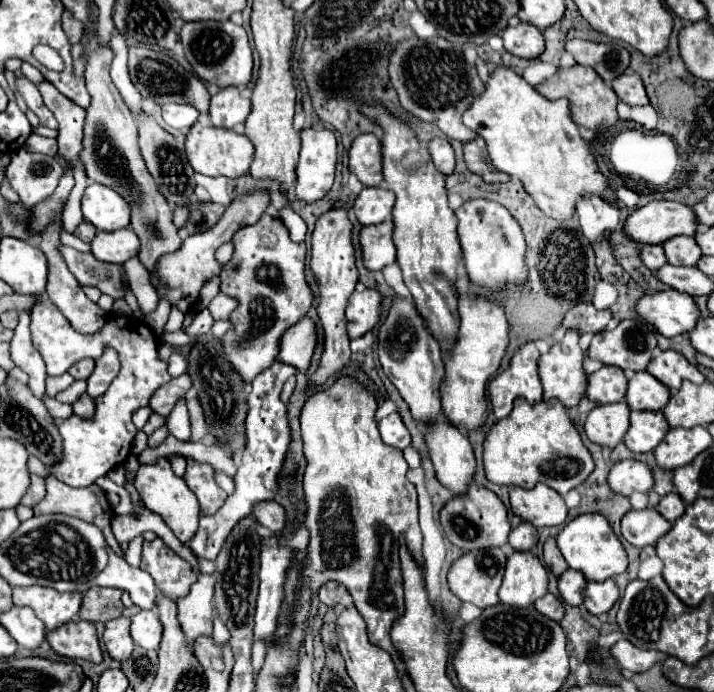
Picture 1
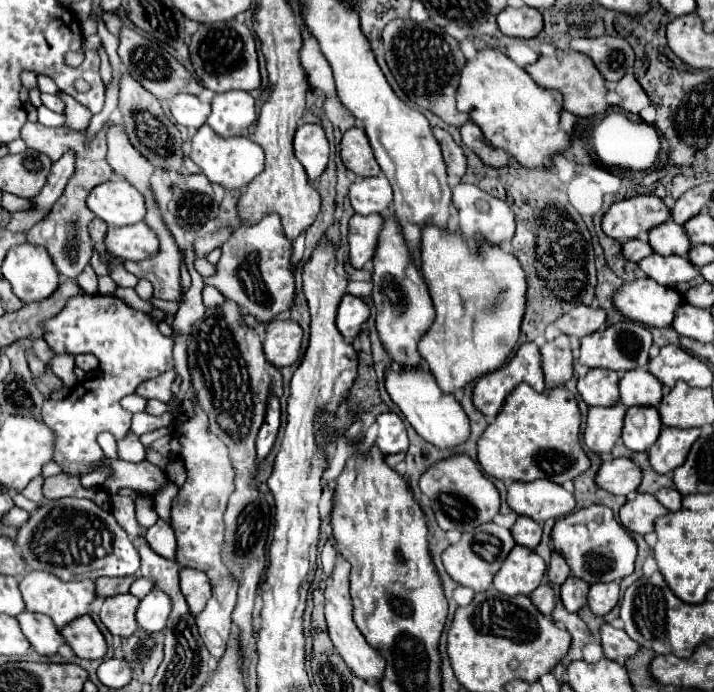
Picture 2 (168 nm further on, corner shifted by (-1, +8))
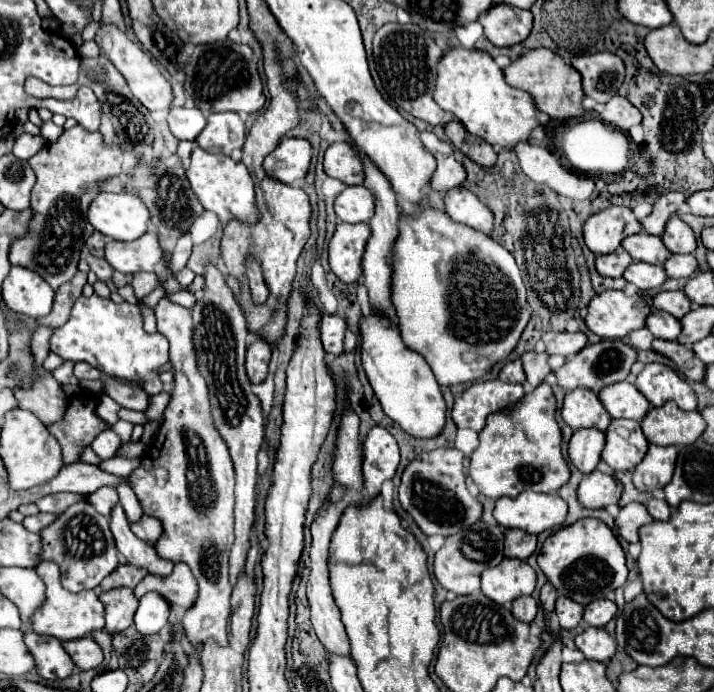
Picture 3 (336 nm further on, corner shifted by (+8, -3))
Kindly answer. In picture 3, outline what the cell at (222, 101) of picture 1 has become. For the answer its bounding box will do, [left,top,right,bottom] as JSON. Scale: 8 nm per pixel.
[196,113,246,155]

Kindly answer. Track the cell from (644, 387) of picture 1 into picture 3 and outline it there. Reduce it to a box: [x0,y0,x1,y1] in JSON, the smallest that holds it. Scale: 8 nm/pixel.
[598,381,650,421]

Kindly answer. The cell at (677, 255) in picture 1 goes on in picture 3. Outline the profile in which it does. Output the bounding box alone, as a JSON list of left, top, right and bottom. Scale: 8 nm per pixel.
[622,231,670,265]

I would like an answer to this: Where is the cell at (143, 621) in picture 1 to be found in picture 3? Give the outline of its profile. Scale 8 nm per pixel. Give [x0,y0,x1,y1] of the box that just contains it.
[134,591,170,635]

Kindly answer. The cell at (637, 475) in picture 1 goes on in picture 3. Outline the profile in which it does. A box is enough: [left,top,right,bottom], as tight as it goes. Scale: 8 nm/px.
[578,471,622,509]

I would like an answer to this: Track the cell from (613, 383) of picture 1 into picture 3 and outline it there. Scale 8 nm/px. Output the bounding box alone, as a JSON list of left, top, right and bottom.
[562,389,610,431]

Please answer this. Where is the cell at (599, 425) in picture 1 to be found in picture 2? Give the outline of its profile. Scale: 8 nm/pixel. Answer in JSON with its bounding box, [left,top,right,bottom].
[585,402,625,454]

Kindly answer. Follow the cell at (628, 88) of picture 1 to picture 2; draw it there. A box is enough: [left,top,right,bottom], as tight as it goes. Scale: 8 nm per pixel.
[617,74,649,114]

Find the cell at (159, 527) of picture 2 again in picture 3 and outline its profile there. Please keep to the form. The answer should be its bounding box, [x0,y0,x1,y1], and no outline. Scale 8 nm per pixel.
[130,515,162,545]

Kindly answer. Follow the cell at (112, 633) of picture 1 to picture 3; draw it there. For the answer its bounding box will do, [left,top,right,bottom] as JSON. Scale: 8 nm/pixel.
[100,589,138,633]

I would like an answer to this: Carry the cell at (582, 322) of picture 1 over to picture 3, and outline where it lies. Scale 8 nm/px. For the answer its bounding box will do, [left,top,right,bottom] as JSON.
[542,333,588,357]

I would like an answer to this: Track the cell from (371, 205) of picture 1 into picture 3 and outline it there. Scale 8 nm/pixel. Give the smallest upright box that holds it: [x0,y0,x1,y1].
[334,185,374,223]

